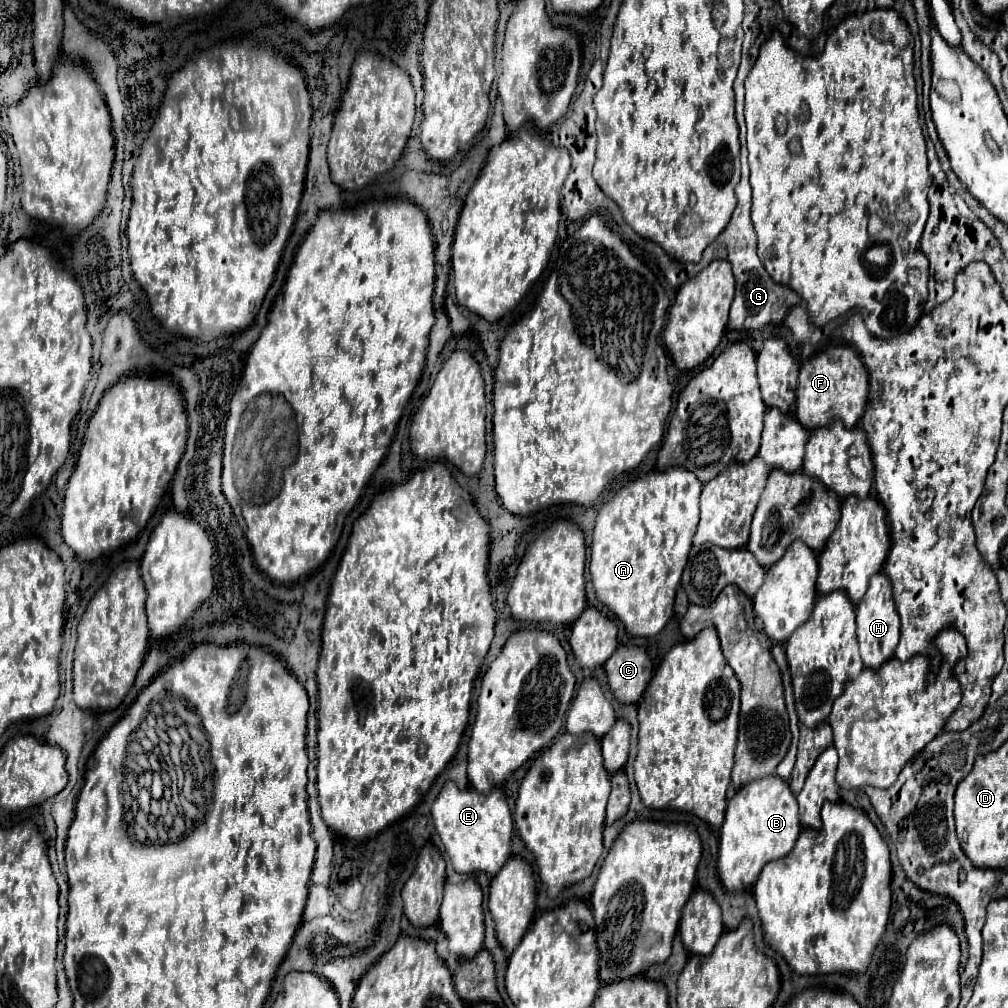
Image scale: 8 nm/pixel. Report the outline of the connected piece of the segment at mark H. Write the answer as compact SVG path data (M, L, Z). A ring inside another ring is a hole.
M876 573L870 577L868 591L864 599L856 605L856 625L858 625L858 643L860 655L866 667L878 669L886 659L894 657L898 639L900 639L900 617L892 599L892 583L884 573Z

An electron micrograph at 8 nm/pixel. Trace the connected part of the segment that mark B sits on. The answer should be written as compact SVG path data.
M770 775L766 779L758 779L754 783L748 783L746 787L740 787L728 801L726 819L720 829L718 875L722 879L722 885L730 891L752 887L768 861L782 859L792 851L800 831L802 823L798 817L796 795L790 791L784 779Z

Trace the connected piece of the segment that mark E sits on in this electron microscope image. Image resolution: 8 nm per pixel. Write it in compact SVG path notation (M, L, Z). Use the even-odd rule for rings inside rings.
M448 781L432 805L432 819L456 873L486 871L496 875L512 855L512 813L500 787L492 787L492 791L484 795L472 787L458 789L452 781Z

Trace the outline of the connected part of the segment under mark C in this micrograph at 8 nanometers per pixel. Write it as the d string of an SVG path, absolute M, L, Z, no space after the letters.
M620 645L604 665L610 689L620 703L636 703L654 671L642 647Z

